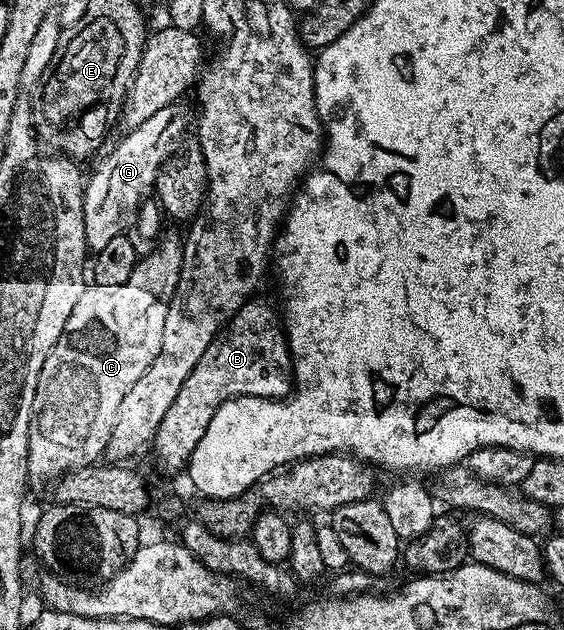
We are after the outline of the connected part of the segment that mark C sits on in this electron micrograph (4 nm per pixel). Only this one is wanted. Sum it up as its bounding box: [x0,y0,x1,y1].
[26,236,183,479]

